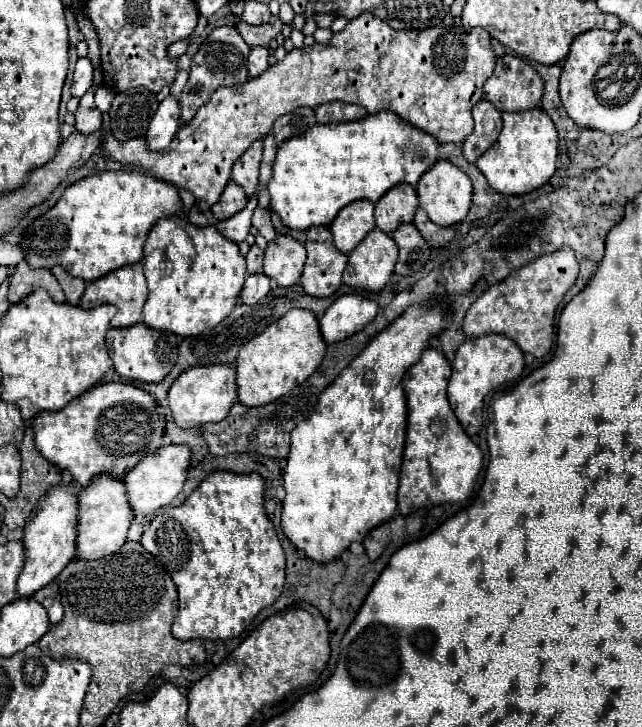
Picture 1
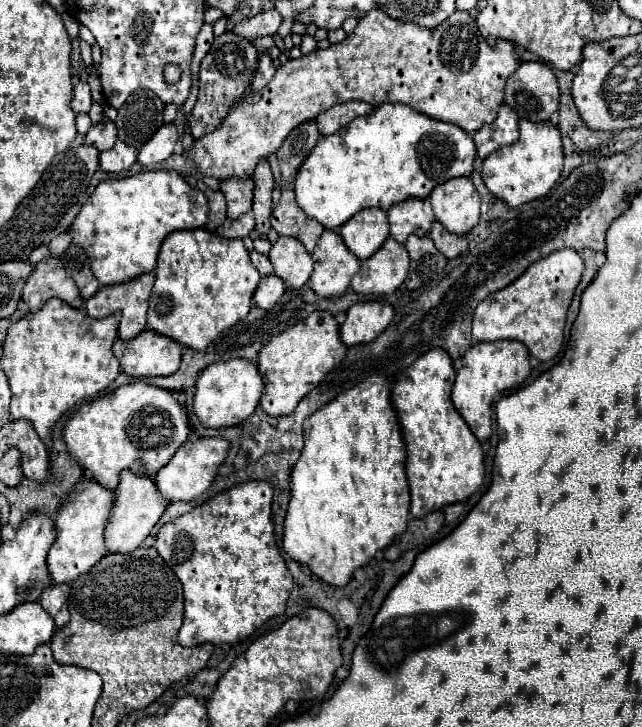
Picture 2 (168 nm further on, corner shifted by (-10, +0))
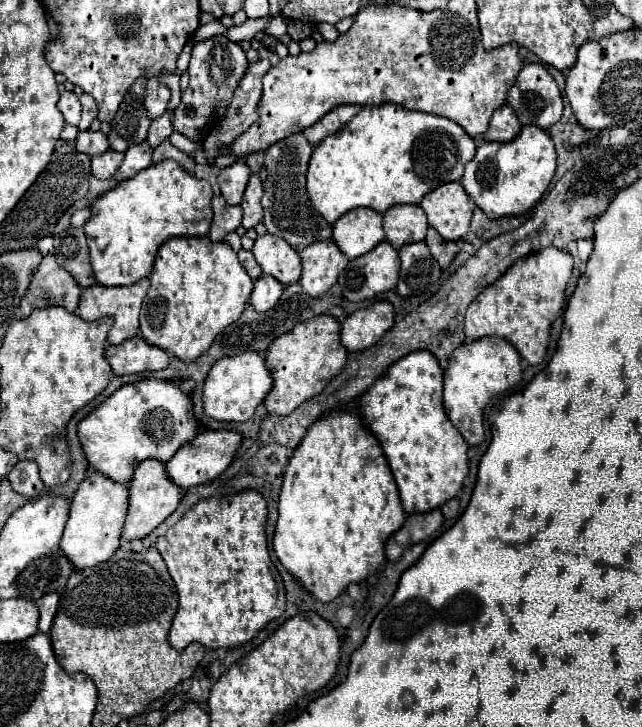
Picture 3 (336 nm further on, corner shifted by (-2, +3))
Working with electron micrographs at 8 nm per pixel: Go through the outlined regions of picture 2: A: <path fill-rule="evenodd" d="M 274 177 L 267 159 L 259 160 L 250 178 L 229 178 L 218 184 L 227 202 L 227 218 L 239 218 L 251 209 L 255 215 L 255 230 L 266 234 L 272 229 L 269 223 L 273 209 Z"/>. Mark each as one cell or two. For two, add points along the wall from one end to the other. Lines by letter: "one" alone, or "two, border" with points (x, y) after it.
A: two, border (251, 177), (254, 185), (251, 208)

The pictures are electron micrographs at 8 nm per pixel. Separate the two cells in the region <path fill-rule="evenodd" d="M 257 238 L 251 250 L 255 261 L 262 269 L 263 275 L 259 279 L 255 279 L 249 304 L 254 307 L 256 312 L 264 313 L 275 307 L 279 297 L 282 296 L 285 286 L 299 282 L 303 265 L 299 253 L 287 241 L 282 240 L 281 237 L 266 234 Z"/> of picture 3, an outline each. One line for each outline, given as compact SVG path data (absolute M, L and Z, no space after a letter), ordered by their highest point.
M266 234L257 238L251 250L263 274L274 277L284 287L299 282L303 269L299 253L281 237Z
M263 274L259 279L255 279L249 304L258 313L269 311L272 307L275 307L279 297L282 296L283 288L284 286L280 281L274 280L272 276Z

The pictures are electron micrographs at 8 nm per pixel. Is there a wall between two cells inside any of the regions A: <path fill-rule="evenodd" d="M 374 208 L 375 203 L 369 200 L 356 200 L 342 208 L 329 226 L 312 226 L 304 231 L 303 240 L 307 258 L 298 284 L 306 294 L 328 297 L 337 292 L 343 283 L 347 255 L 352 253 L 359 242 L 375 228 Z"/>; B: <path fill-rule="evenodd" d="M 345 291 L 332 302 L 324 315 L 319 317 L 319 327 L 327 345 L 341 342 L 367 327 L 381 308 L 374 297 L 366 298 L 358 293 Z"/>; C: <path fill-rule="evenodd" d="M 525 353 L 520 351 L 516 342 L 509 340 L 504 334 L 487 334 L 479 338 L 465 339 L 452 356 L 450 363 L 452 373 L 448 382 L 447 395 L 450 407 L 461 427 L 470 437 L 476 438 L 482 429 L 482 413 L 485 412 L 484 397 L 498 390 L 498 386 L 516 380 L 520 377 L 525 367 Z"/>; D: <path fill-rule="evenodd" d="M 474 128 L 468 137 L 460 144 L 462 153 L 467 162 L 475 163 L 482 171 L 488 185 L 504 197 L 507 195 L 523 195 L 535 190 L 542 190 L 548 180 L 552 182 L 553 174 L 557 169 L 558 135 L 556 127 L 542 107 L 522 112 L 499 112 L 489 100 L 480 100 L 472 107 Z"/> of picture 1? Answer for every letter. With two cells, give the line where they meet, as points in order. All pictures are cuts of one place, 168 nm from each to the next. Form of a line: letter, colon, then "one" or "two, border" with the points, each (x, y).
A: two, border (329, 226), (333, 244), (340, 251), (347, 254)
B: one
C: one
D: two, border (501, 113), (501, 130), (495, 140), (475, 162)

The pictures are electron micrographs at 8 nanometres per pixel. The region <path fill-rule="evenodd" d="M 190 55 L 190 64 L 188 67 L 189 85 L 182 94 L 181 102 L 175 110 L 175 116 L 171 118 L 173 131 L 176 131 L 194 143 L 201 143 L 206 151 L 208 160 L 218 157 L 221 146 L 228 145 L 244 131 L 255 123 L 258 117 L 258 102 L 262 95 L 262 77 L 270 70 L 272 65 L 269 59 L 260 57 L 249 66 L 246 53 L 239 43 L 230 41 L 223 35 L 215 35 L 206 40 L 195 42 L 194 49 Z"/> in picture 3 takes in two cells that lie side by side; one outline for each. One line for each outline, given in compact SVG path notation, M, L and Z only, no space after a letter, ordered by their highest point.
M215 35L206 40L195 42L188 67L189 85L182 94L181 102L171 118L173 131L176 131L194 143L203 144L211 129L218 126L226 115L238 88L240 80L246 74L248 59L239 43L230 41L223 35Z
M260 57L258 61L254 61L247 66L247 71L234 90L234 96L226 115L218 126L211 129L207 137L203 141L203 147L208 156L208 160L218 157L221 146L228 145L244 131L255 123L258 117L258 102L262 95L262 77L270 70L272 65L269 59Z

